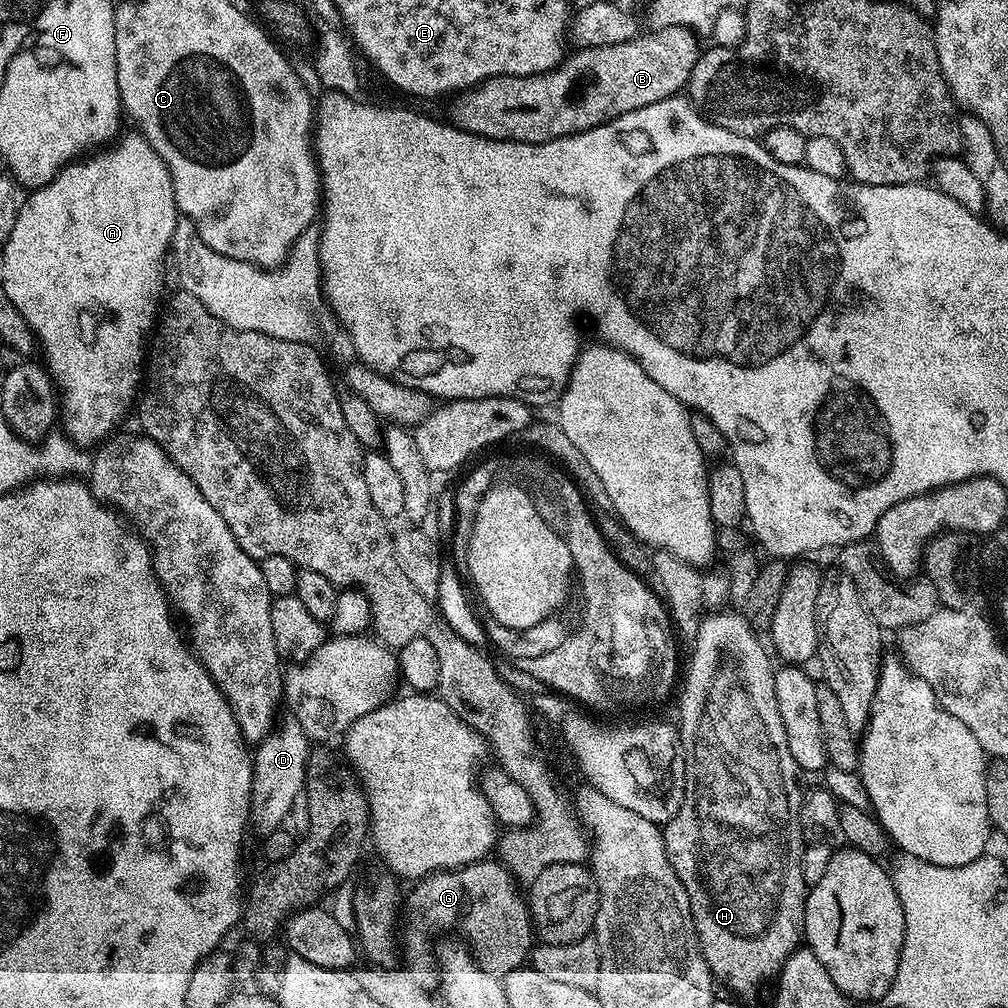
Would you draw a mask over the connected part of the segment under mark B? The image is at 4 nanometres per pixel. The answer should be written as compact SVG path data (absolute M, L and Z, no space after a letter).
M661 28L649 31L649 33L649 36L641 35L630 42L622 42L614 46L581 48L573 51L573 56L572 53L567 55L560 61L557 67L552 68L549 72L539 72L533 76L495 76L489 80L484 80L481 84L477 84L476 87L459 93L458 98L453 99L456 101L452 104L451 123L462 132L473 132L476 136L485 136L488 140L512 140L515 144L545 144L563 136L577 136L579 132L597 128L600 124L609 124L609 122L618 119L622 114L630 114L634 110L642 110L654 102L662 102L666 98L677 95L687 85L702 48L701 45L696 45L696 40L698 40L697 33L690 28Z

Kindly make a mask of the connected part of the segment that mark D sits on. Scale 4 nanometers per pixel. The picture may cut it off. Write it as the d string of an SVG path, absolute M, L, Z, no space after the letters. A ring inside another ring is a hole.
M291 718L279 721L278 726L273 727L271 734L264 737L255 747L254 759L252 761L252 793L250 794L250 824L253 829L261 832L261 837L267 837L276 829L279 829L284 819L288 816L288 811L295 806L296 800L301 799L304 791L304 779L308 773L308 757L310 755L310 741L308 735L302 730L302 726Z

